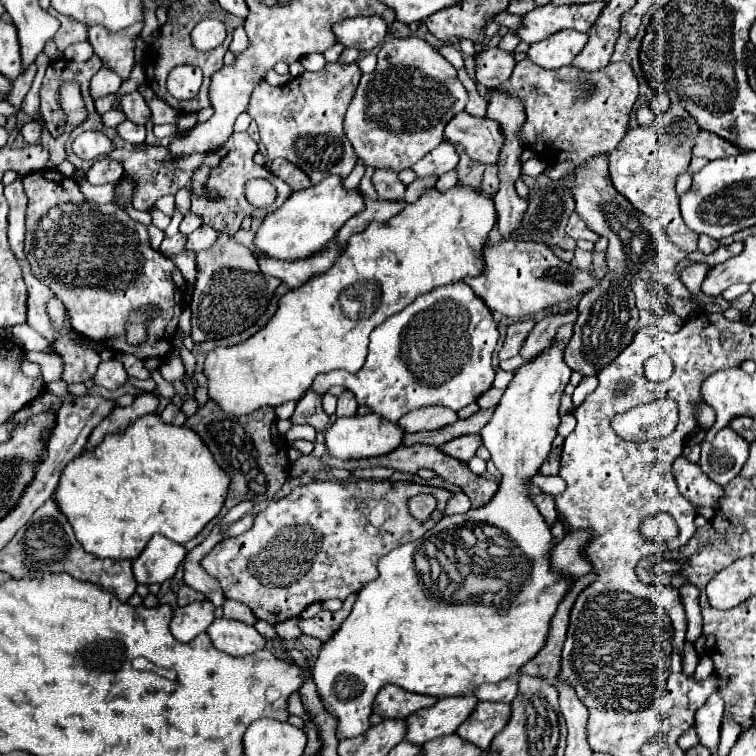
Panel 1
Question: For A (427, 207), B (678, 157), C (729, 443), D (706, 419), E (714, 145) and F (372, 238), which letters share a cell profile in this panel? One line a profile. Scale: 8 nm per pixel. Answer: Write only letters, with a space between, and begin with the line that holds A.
A F
B
C
D
E

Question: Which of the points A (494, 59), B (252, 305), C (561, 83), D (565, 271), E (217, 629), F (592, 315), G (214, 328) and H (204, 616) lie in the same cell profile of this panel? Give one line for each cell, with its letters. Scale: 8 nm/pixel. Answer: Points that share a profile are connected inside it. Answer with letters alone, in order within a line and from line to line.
A
B G
C
D
E
F
H

